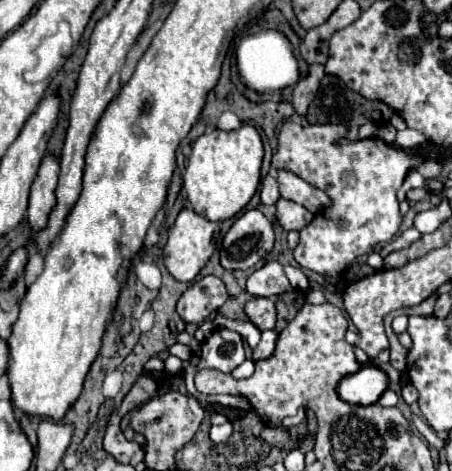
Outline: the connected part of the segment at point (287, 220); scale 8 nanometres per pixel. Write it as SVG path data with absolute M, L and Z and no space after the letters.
M280 198L276 202L276 208L278 208L276 218L284 230L300 230L300 228L308 226L308 222L312 222L312 218L314 218L314 214L308 212L304 206L284 200L284 198Z

